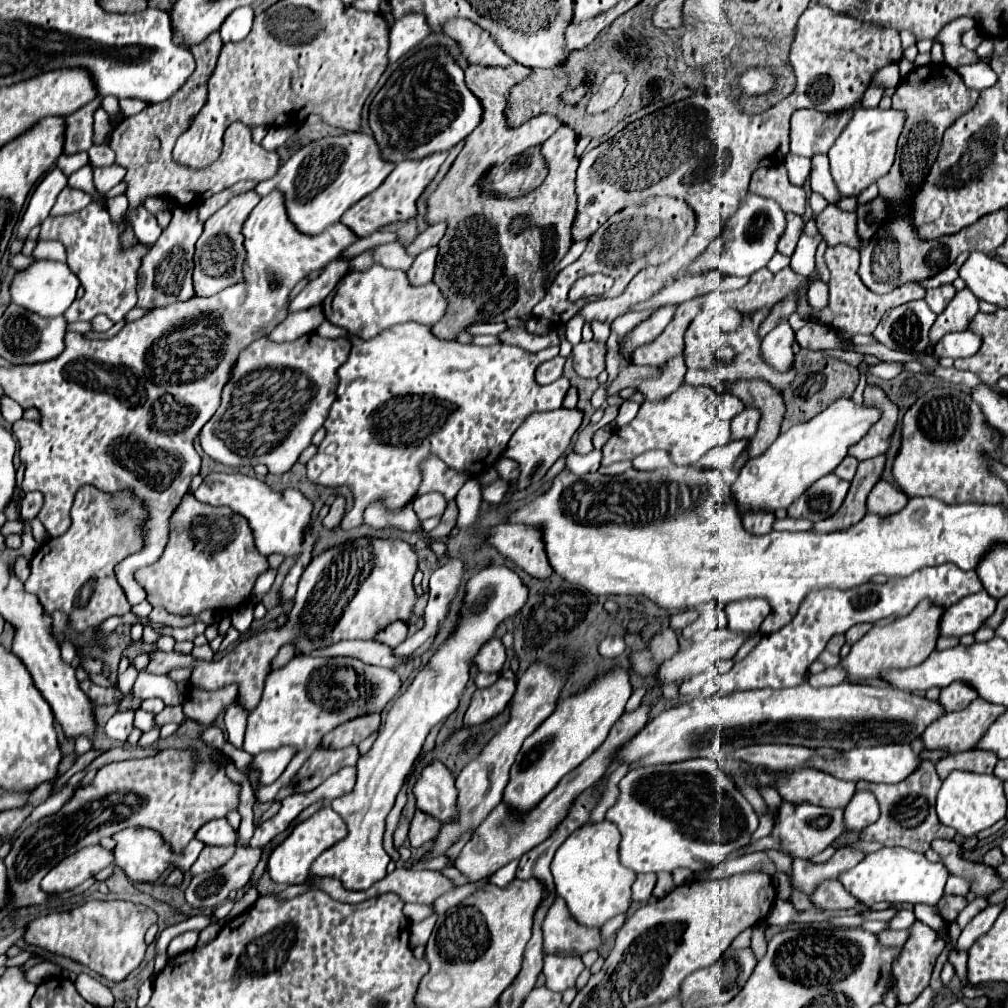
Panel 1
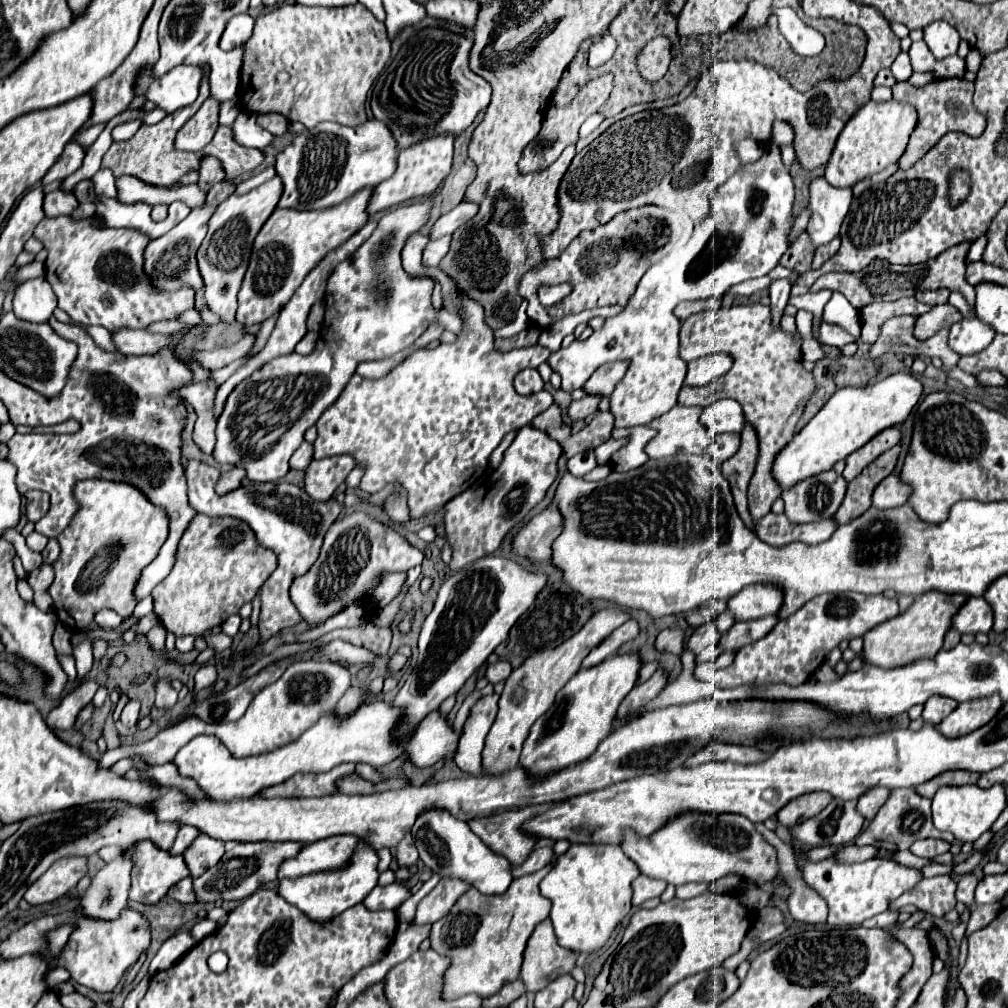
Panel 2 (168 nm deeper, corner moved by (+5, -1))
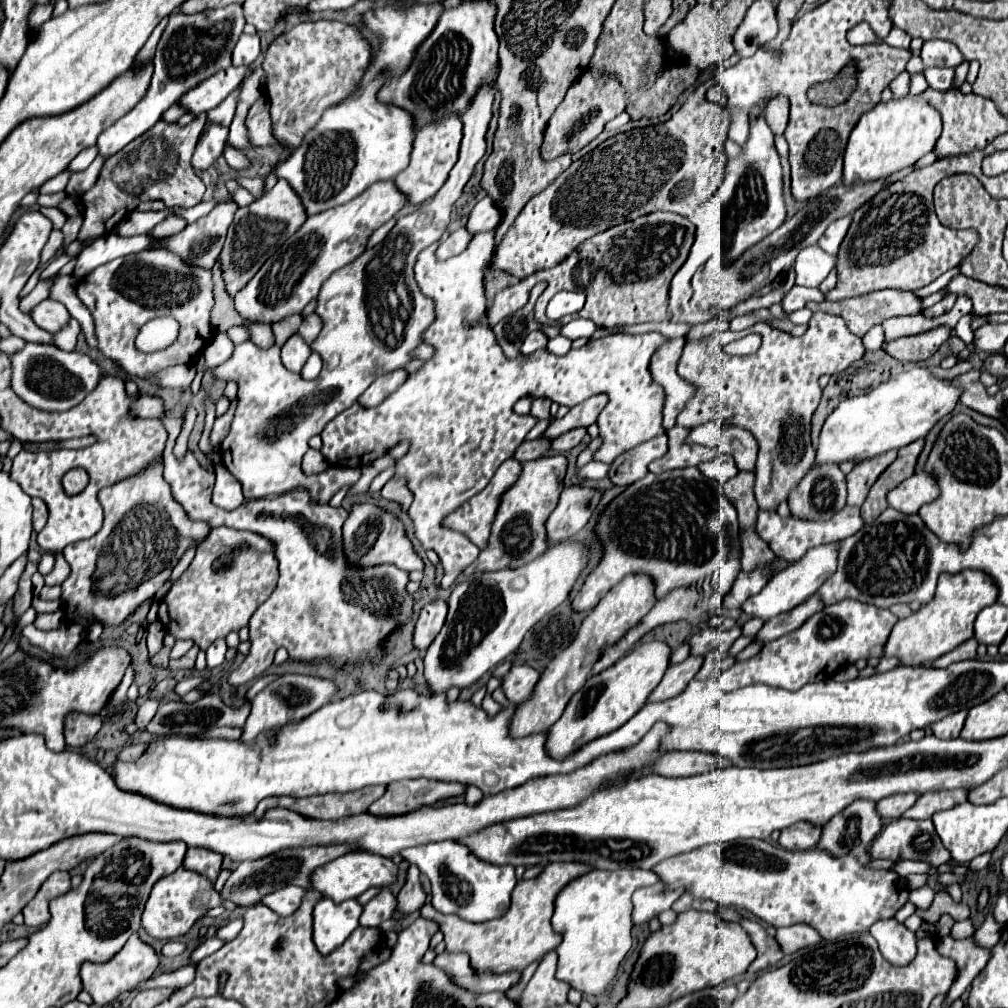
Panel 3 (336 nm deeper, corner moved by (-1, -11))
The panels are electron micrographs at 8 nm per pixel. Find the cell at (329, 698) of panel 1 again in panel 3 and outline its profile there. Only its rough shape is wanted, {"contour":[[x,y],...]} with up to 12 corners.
{"contour":[[284,674],[254,700],[242,742],[314,714],[340,692],[320,676]]}

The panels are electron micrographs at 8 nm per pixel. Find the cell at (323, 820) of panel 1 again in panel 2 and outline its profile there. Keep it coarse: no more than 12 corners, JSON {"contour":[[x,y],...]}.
{"contour":[[358,838],[306,844],[280,866],[278,878],[346,868]]}

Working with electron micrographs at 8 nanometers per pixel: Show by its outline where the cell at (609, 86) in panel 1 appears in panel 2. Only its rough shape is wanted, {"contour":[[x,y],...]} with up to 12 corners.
{"contour":[[608,74],[580,88],[568,106],[550,106],[526,146],[520,172],[548,168],[578,142],[582,122],[612,90]]}

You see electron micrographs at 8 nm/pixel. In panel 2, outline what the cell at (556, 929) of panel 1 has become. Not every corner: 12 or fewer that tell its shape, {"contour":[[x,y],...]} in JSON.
{"contour":[[544,920],[528,940],[520,978],[536,994],[570,974],[576,952]]}

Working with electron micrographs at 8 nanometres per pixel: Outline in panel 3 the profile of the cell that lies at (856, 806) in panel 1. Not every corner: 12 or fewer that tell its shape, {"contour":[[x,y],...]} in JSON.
{"contour":[[894,794],[876,802],[882,820],[900,818],[918,796]]}

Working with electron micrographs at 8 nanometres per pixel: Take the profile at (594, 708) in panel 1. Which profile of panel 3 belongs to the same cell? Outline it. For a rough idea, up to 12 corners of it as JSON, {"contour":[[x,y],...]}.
{"contour":[[636,646],[590,676],[544,744],[568,758],[626,724],[668,668],[670,648]]}

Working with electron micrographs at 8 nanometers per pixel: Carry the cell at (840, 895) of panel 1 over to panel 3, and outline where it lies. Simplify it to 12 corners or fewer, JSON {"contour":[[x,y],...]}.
{"contour":[[810,924],[778,928],[776,940],[786,954],[820,944]]}

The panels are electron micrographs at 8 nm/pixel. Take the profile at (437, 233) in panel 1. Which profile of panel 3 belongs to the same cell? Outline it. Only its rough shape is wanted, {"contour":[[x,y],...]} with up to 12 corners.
{"contour":[[486,196],[472,208],[466,230],[472,236],[490,232],[500,212]]}

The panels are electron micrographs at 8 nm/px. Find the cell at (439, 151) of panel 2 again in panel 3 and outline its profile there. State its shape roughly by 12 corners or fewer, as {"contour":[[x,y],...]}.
{"contour":[[456,116],[416,134],[394,180],[408,204],[436,196],[458,160]]}

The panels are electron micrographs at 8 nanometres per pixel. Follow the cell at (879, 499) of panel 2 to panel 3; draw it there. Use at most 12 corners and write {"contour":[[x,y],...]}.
{"contour":[[918,472],[888,492],[888,506],[916,514],[934,500],[934,478]]}

